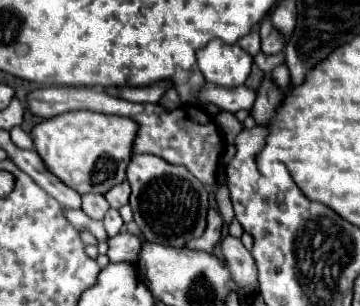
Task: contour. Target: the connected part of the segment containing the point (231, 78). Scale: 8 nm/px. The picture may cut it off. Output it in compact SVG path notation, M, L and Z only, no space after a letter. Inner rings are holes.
M220 39L198 51L198 67L208 83L220 87L240 87L250 75L252 57L240 45L228 45Z

